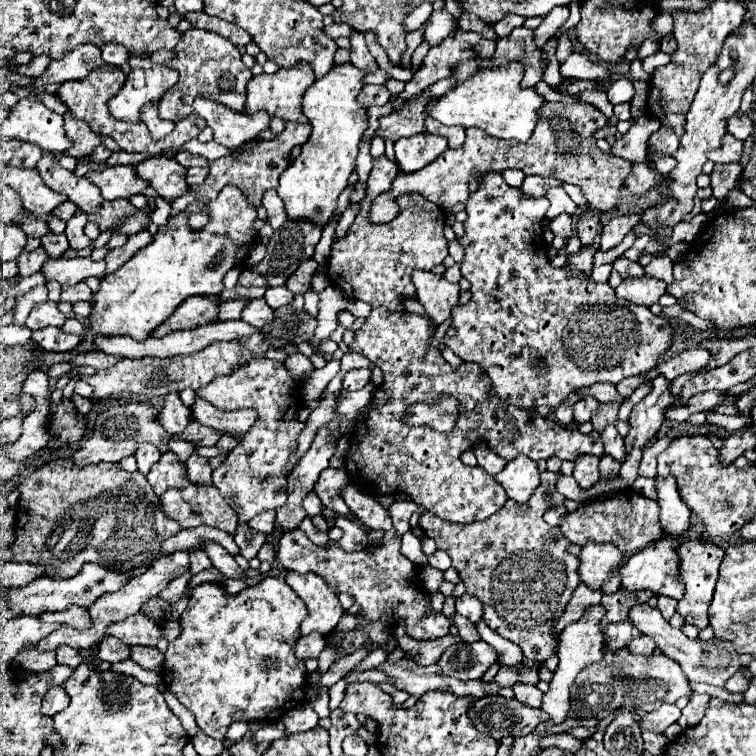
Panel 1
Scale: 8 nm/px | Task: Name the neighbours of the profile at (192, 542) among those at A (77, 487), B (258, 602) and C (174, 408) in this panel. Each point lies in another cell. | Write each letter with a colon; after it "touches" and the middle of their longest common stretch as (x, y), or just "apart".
A: touches (166, 539)
B: apart
C: apart

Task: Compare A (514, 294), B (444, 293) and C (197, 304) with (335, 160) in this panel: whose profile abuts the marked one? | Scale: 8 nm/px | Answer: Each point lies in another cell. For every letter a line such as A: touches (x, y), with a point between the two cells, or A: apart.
A: apart
B: apart
C: apart

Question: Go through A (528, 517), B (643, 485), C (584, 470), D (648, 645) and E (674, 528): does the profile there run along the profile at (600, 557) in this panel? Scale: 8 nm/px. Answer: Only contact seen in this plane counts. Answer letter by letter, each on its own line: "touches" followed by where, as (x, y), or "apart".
A: touches (577, 569)
B: apart
C: apart
D: apart
E: apart

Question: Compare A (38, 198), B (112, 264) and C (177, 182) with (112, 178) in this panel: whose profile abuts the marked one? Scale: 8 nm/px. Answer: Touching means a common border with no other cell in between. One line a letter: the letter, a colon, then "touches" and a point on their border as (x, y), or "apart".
A: apart
B: apart
C: touches (139, 175)

